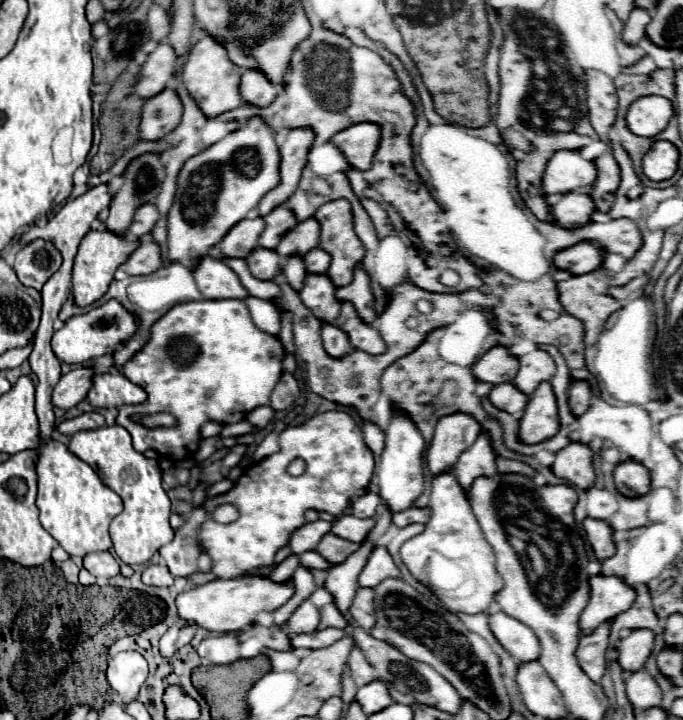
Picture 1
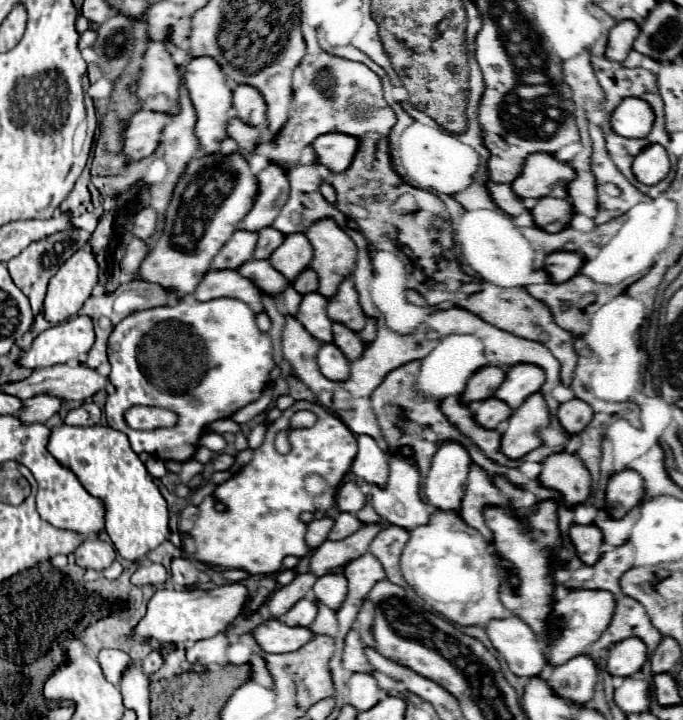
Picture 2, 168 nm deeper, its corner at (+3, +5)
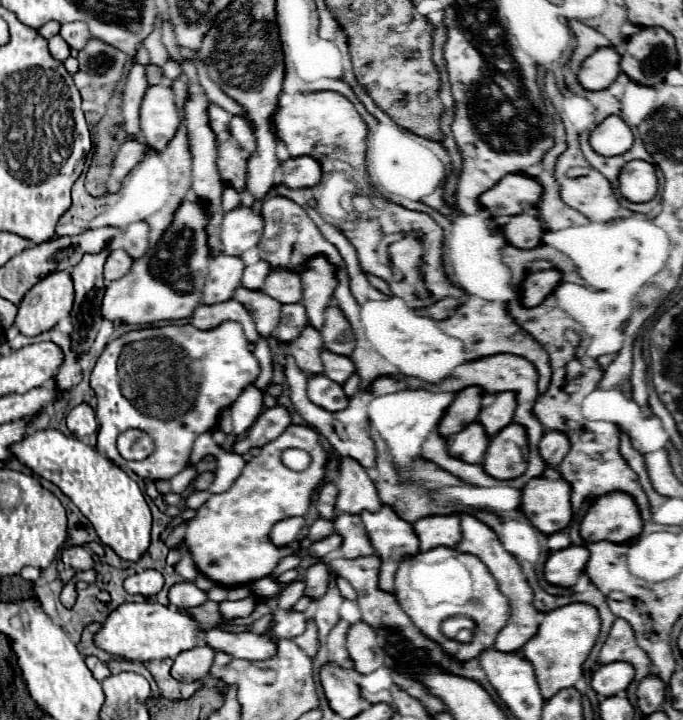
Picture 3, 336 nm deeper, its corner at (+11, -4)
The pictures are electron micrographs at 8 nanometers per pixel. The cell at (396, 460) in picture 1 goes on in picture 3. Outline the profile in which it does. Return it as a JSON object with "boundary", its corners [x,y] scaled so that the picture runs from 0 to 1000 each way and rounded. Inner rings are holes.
{"boundary":[[[558,701],[552,713],[529,713],[537,743],[549,760],[549,768],[558,774],[558,807],[555,815],[575,821],[575,799],[581,793],[581,779],[593,768],[613,765],[613,746],[605,738],[605,729],[581,715],[572,701]]]}

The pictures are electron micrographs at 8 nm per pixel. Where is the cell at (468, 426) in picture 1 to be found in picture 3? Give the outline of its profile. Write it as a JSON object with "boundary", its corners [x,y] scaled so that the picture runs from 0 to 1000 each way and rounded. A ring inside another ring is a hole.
{"boundary":[[[669,713],[660,715],[625,715],[605,726],[605,735],[616,751],[613,763],[634,763],[640,757],[666,760],[675,749],[675,732]]]}

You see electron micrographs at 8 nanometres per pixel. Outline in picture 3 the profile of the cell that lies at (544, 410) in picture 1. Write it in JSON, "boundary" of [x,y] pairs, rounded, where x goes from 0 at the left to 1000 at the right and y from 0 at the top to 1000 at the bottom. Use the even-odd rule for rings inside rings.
{"boundary":[[[745,588],[734,601],[719,607],[707,649],[725,665],[754,665],[769,657],[772,632],[775,615],[769,593]]]}

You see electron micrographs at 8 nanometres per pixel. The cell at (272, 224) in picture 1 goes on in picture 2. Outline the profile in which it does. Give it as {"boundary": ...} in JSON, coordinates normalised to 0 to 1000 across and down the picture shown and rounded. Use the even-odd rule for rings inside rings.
{"boundary":[[[385,317],[379,322],[379,336],[376,336],[370,358],[373,361],[391,361],[411,342],[411,333],[414,333],[411,322],[406,322],[403,317]]]}

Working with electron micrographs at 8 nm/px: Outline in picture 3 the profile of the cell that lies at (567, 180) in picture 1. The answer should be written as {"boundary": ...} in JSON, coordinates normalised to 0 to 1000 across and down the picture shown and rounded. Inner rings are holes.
{"boundary":[[[745,240],[722,263],[704,271],[704,285],[722,301],[760,299],[772,285],[786,285],[792,268],[795,257],[786,249],[769,240]]]}

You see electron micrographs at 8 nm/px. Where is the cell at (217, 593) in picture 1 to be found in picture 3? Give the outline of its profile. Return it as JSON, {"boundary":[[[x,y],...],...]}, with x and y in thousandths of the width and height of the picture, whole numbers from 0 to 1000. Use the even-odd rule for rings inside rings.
{"boundary":[[[212,835],[212,838],[183,838],[168,849],[163,849],[148,876],[139,882],[139,893],[157,907],[192,918],[224,918],[239,913],[256,915],[265,904],[288,899],[294,893],[297,879],[300,876],[294,865],[274,849],[259,846],[253,840]]]}

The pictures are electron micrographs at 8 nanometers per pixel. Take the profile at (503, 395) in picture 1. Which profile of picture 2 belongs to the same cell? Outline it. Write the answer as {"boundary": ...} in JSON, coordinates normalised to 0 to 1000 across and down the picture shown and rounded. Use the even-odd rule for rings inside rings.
{"boundary":[[[716,553],[707,558],[690,561],[687,567],[690,567],[695,586],[713,597],[728,597],[731,589],[748,578],[748,567],[728,553]]]}

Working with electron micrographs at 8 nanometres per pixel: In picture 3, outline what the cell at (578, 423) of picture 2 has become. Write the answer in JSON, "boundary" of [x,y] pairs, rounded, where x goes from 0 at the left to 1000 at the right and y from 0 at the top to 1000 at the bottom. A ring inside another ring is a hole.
{"boundary":[[[798,599],[789,615],[789,629],[807,649],[816,649],[833,624],[836,624],[836,613],[824,599]]]}

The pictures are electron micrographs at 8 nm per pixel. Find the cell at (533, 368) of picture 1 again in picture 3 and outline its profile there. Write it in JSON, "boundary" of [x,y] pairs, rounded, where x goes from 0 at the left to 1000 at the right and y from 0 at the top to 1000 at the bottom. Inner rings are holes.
{"boundary":[[[734,543],[719,549],[719,563],[707,565],[701,574],[701,588],[710,593],[713,604],[725,604],[739,590],[751,585],[751,574],[757,568],[757,546],[754,543]]]}

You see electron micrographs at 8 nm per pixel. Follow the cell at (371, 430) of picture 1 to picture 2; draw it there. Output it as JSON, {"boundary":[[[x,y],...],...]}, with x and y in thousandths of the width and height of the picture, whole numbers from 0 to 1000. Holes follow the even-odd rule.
{"boundary":[[[523,606],[526,628],[514,644],[514,658],[537,672],[564,678],[570,664],[570,633],[552,619],[543,606]]]}

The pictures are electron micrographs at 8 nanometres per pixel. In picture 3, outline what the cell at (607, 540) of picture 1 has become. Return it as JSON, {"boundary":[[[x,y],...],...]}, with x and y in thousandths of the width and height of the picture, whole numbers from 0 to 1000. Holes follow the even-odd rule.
{"boundary":[[[833,757],[804,771],[798,782],[798,804],[807,813],[839,815],[845,801],[857,793],[862,763],[857,757]]]}

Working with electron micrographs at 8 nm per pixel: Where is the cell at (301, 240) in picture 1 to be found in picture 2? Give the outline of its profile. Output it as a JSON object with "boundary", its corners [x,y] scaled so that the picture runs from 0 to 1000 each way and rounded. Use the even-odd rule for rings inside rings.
{"boundary":[[[426,325],[394,358],[400,372],[406,372],[423,392],[429,392],[455,364],[458,344],[444,325]]]}

